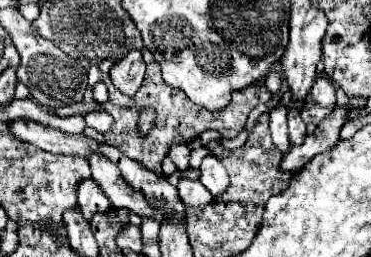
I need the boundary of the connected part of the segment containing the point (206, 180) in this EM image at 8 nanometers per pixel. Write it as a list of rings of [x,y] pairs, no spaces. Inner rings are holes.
[[[206,155],[202,159],[198,181],[212,193],[212,197],[218,197],[218,193],[222,193],[226,189],[226,185],[228,185],[226,169],[222,169],[222,163],[218,163],[218,159],[214,155]]]

